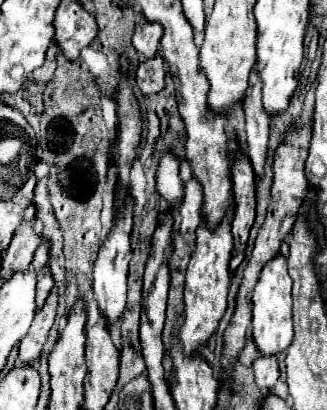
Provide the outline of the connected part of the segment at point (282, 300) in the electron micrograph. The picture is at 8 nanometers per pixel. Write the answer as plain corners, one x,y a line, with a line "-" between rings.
277,254
271,258
259,276
259,282
253,290
253,340
261,354
279,354
293,342
293,280
287,272
287,258

